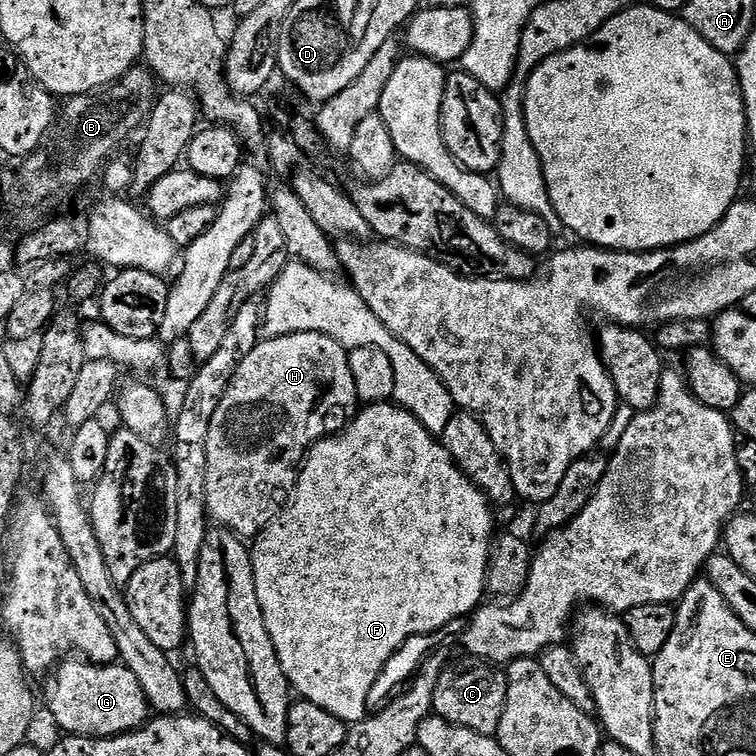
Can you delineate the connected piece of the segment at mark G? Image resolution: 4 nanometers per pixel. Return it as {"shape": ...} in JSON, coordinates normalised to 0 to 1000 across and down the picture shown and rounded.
{"shape":[[[90,870],[67,890],[66,898],[69,901],[63,905],[63,942],[74,951],[81,970],[123,976],[160,974],[189,963],[198,951],[198,933],[188,907],[183,907],[183,897],[177,897],[175,888],[157,876],[131,880],[120,878],[110,870]]]}

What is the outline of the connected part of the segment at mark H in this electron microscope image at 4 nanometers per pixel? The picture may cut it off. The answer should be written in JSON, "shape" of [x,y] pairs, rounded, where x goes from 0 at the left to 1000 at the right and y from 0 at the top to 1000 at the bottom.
{"shape":[[[396,439],[394,442],[378,442],[373,447],[362,447],[356,450],[353,447],[345,448],[343,455],[336,458],[336,463],[331,463],[331,468],[325,468],[325,474],[320,479],[320,484],[315,484],[315,489],[310,495],[310,500],[304,505],[304,511],[299,511],[299,521],[294,521],[294,532],[288,532],[288,542],[283,548],[283,554],[278,557],[278,575],[272,579],[272,622],[275,623],[275,642],[272,643],[272,669],[275,671],[275,681],[290,697],[303,698],[304,702],[312,705],[319,712],[337,712],[343,709],[347,700],[360,689],[364,683],[372,676],[373,665],[370,660],[374,659],[376,651],[381,651],[392,640],[392,619],[390,614],[396,611],[402,603],[402,597],[411,594],[417,587],[426,581],[446,575],[460,565],[460,560],[466,552],[471,549],[474,540],[474,530],[471,528],[471,517],[468,516],[468,495],[463,495],[463,479],[460,478],[462,462],[455,460],[447,452],[442,452],[442,447],[437,447],[431,442],[421,442],[419,439]]]}

